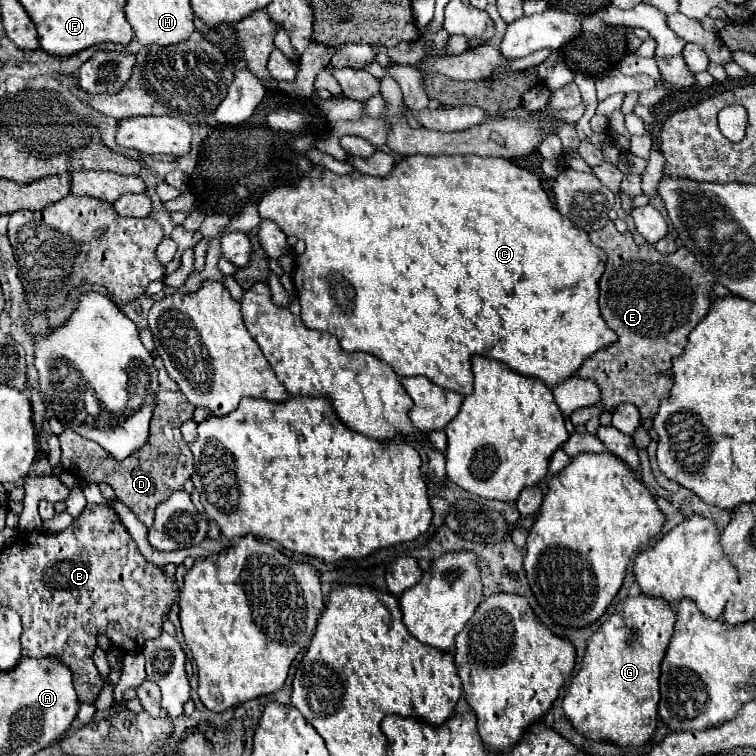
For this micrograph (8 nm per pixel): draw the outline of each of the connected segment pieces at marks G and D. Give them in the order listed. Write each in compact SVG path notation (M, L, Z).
M650 595L626 597L614 609L614 613L604 621L598 631L588 639L586 655L582 659L582 669L574 675L572 683L566 687L562 699L562 709L574 723L574 727L584 733L588 739L608 739L620 741L618 745L644 745L656 729L656 707L658 707L658 677L660 663L670 643L676 623L676 611L668 605L666 599L654 599Z
M152 351L152 357L156 359L156 367L160 367L158 371L160 389L158 389L158 401L154 407L154 417L150 423L150 437L146 447L140 447L124 461L118 461L108 451L104 451L98 443L86 441L84 437L80 437L78 433L72 433L70 429L58 435L60 447L62 447L60 463L64 471L76 475L76 479L82 479L86 483L102 483L102 481L108 483L114 489L116 497L122 503L126 503L146 527L152 527L154 523L156 505L166 501L174 491L184 487L184 481L190 479L192 463L194 463L192 451L180 433L180 425L192 417L194 407L188 403L188 399L184 399L184 393L180 391L180 387L168 377L168 373L164 371L162 359L158 357L156 351Z

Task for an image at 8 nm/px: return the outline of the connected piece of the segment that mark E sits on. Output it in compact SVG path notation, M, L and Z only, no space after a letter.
M608 221L598 231L590 231L590 241L596 247L600 247L608 257L606 269L598 283L598 291L600 291L598 305L600 305L602 319L612 331L616 331L618 341L596 351L592 357L588 357L576 371L576 377L590 379L598 385L600 401L604 409L612 411L620 403L632 403L638 407L640 419L654 417L658 411L660 399L668 395L670 385L672 385L672 381L666 379L662 371L670 369L670 359L680 355L686 345L686 335L706 315L710 307L712 283L716 279L714 275L704 271L704 267L694 259L694 255L686 247L678 247L678 251L672 255L660 255L658 251L654 251L650 243L636 245L630 231L618 233L614 227L614 221Z

